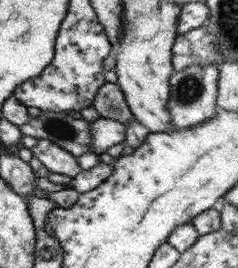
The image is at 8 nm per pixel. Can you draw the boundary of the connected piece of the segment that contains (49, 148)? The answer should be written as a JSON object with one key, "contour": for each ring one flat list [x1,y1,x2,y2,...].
{"contour":[[37,139,30,152,51,173,65,175,71,179,79,174,80,168,76,163,76,157,50,140]]}

